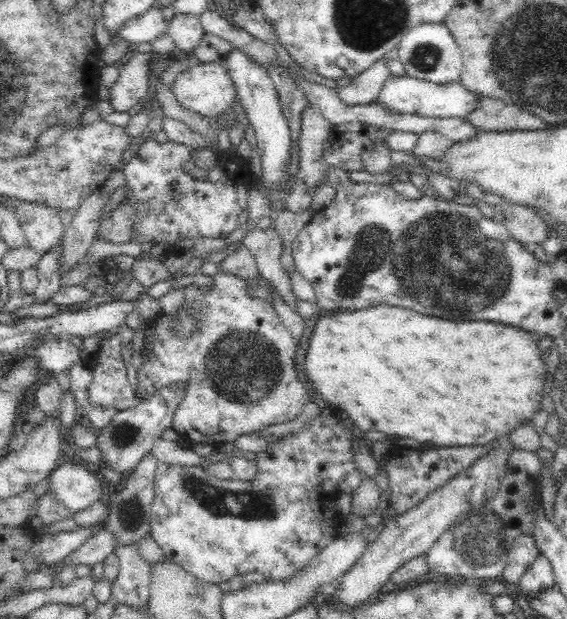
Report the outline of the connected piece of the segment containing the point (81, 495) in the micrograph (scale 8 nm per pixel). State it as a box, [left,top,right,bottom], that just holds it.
[49,461,103,512]

